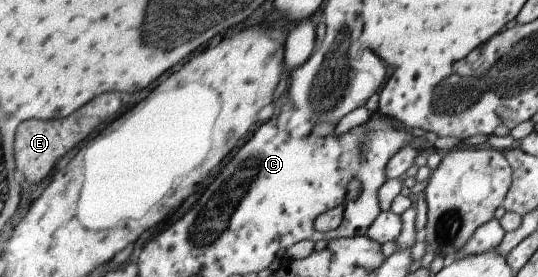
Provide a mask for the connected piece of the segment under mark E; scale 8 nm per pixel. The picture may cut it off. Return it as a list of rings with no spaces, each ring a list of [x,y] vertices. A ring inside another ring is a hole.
[[[110,92],[110,94],[102,94],[98,98],[94,98],[94,102],[86,104],[82,110],[74,112],[68,118],[62,120],[28,120],[18,128],[18,168],[26,174],[26,178],[30,182],[42,182],[56,166],[56,162],[64,156],[68,156],[70,150],[74,150],[76,146],[84,144],[84,140],[88,140],[88,136],[100,128],[100,124],[116,118],[120,114],[122,108],[122,94],[118,92]]]

